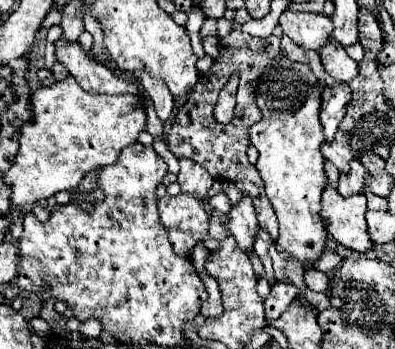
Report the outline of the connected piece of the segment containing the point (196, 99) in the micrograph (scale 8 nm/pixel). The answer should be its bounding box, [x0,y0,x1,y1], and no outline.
[168,29,282,241]

